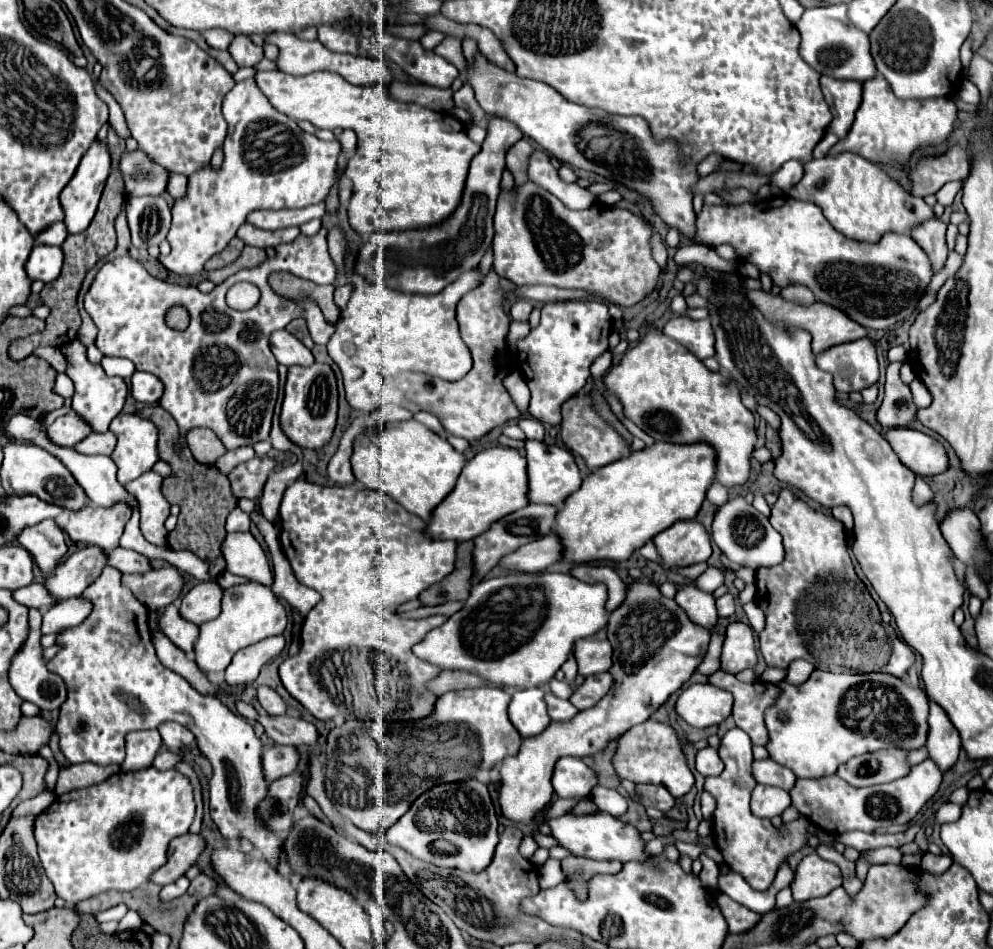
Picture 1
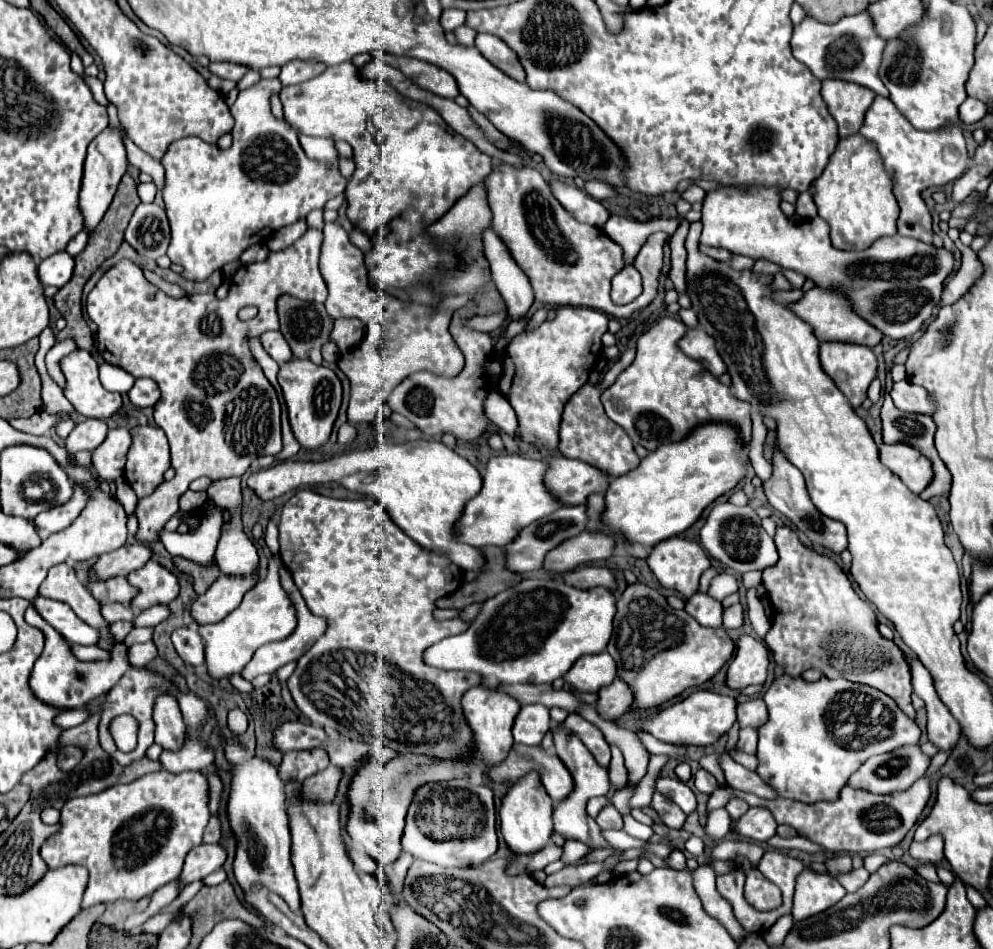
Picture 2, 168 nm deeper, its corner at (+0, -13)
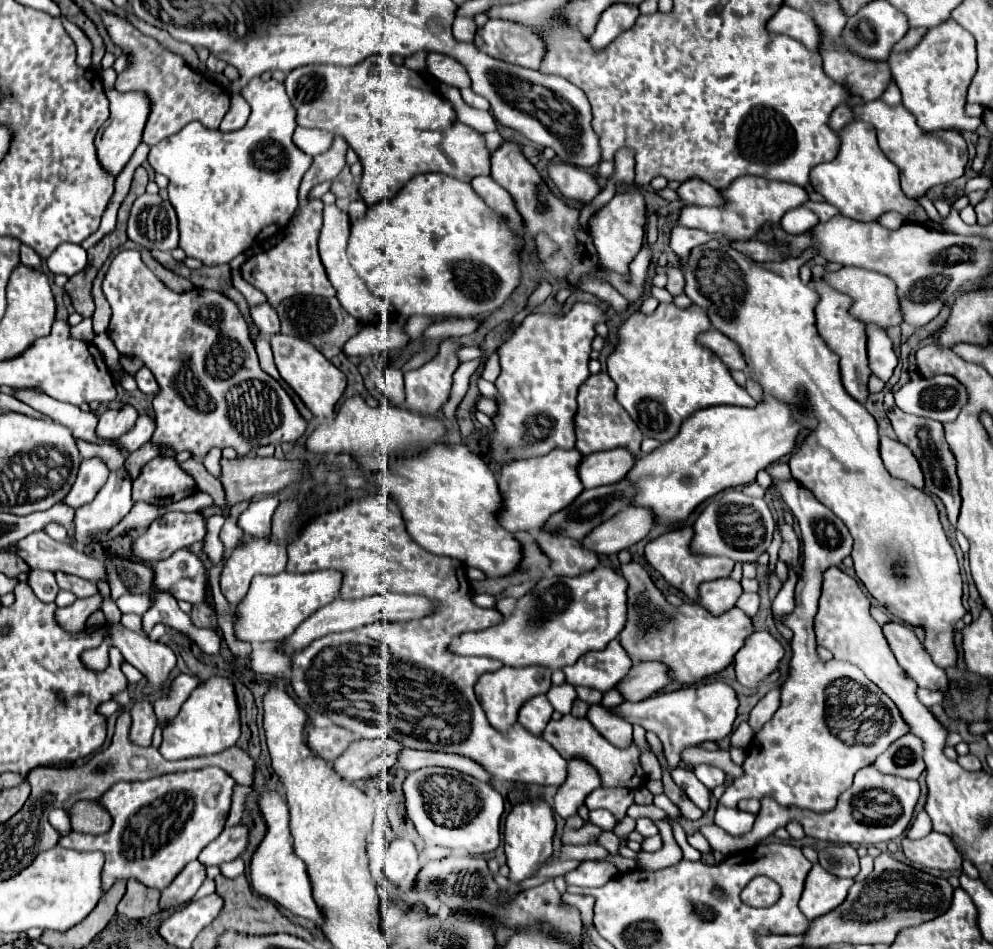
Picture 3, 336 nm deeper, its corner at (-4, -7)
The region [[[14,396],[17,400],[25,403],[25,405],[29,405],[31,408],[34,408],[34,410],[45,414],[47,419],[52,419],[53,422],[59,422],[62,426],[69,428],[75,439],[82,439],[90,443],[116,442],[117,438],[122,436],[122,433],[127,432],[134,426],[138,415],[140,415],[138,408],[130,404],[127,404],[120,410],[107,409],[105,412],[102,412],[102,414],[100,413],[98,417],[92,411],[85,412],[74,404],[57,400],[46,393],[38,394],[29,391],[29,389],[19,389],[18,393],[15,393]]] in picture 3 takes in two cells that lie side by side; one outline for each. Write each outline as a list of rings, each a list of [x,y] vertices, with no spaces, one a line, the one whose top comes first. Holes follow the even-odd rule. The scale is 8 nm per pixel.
[[[19,389],[14,396],[25,405],[45,414],[47,419],[52,419],[53,422],[59,422],[62,426],[69,428],[75,439],[82,439],[90,443],[106,442],[95,435],[99,417],[94,412],[85,412],[74,404],[57,400],[46,393],[34,393],[29,389]]]
[[[130,404],[120,410],[107,409],[102,414],[100,413],[95,435],[98,439],[104,439],[106,442],[116,442],[122,433],[134,426],[138,415],[140,415],[138,408]]]

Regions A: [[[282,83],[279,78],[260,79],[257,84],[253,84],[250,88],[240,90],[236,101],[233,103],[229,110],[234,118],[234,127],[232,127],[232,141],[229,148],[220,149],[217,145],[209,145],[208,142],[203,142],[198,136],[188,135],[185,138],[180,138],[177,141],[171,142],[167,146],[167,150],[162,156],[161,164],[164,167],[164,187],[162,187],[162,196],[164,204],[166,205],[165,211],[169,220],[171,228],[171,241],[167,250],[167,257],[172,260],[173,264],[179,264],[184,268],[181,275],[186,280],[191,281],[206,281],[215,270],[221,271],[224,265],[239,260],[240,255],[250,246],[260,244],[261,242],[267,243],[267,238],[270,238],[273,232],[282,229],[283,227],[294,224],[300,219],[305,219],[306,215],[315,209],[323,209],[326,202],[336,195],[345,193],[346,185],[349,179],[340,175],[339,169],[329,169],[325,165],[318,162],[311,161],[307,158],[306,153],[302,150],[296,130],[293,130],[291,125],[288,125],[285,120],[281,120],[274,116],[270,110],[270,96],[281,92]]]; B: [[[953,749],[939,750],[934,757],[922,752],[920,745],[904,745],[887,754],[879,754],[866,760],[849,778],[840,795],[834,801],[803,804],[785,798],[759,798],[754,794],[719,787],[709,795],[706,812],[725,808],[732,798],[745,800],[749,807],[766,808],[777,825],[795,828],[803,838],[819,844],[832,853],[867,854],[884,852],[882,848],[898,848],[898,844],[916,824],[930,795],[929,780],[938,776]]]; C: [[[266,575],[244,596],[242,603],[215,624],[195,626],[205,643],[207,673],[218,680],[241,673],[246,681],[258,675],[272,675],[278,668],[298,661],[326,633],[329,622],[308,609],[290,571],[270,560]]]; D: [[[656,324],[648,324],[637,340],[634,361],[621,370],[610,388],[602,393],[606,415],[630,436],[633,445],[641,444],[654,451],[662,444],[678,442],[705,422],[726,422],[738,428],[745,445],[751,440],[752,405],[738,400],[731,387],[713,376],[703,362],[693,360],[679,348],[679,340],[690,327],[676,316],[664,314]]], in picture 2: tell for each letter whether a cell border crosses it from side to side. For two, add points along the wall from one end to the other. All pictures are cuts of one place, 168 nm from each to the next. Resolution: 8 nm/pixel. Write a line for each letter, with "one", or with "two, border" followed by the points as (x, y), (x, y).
A: one
B: two, border (931, 757), (930, 764), (925, 773), (905, 789), (889, 793), (876, 793), (847, 785)
C: two, border (280, 578), (281, 585), (294, 606), (296, 625), (286, 637), (262, 644), (241, 672)
D: one

